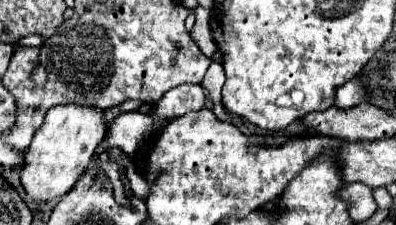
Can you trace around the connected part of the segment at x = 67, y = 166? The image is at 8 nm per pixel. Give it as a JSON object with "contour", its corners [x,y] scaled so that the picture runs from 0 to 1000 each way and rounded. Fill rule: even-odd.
{"contour":[[[146,462],[116,498],[111,551],[81,613],[66,667],[51,809],[81,889],[131,889],[167,862],[212,756],[237,720],[237,676],[268,604],[273,551],[263,533],[268,489],[237,462]]]}

